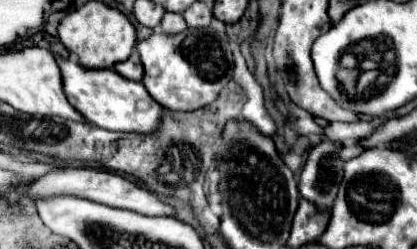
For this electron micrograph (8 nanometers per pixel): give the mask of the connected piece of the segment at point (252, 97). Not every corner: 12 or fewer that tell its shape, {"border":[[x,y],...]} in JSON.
{"border":[[243,57],[235,61],[235,81],[247,103],[239,121],[273,137],[277,123],[265,111],[263,89],[249,73]]}

